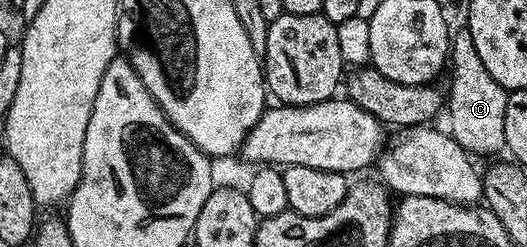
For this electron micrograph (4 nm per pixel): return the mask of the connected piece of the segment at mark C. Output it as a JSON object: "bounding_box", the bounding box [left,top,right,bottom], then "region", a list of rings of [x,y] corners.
{"bounding_box":[446,27,509,155],"region":[[[460,27],[460,30],[453,32],[450,39],[448,63],[450,71],[452,67],[452,77],[446,95],[446,113],[450,115],[448,129],[452,138],[458,141],[464,150],[472,155],[478,155],[478,153],[492,155],[499,150],[502,151],[505,148],[505,113],[509,92],[507,88],[498,84],[498,81],[494,80],[494,77],[487,72],[486,65],[483,64],[478,51],[474,48],[473,37],[466,27]]]}

